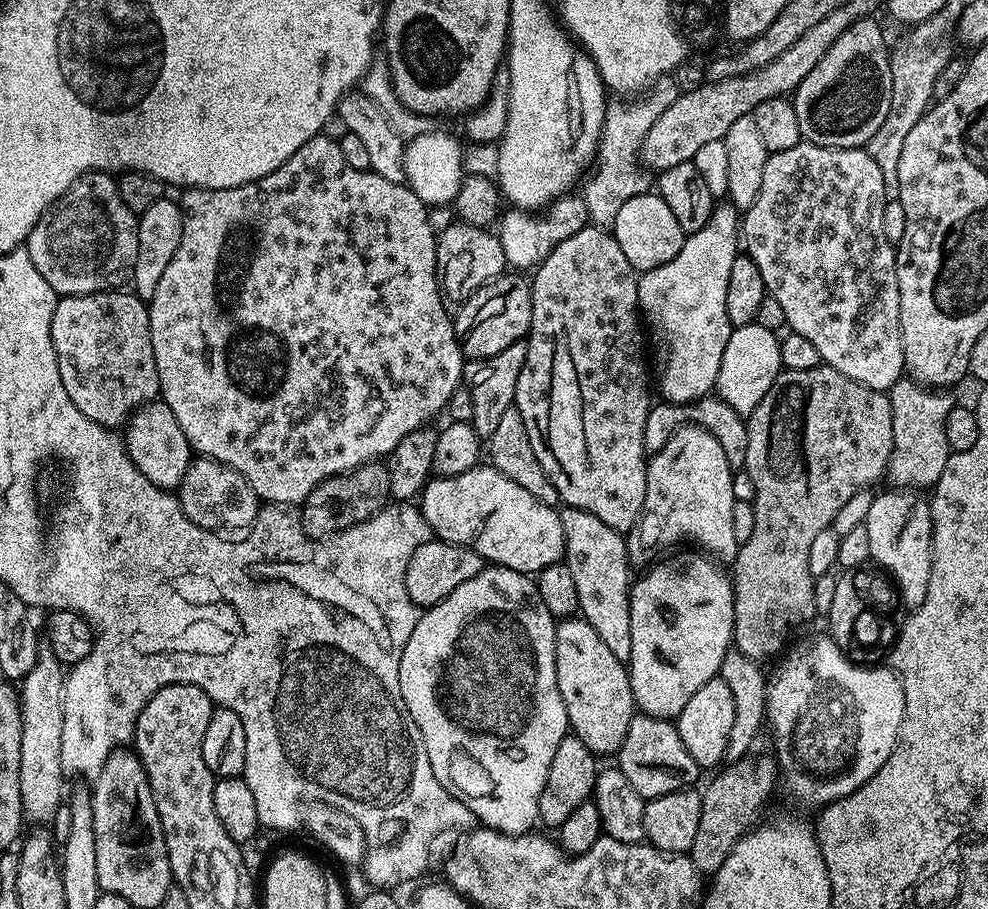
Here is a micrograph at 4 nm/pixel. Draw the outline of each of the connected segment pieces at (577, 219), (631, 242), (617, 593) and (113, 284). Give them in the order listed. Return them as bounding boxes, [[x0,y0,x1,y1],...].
[[496,194,589,270],[610,190,686,274],[559,506,634,662],[26,170,138,296]]

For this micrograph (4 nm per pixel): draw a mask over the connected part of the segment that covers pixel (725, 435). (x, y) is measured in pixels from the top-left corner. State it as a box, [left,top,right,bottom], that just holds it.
[644,394,748,470]

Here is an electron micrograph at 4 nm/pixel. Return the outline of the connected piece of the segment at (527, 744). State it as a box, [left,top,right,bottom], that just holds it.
[398,566,570,836]

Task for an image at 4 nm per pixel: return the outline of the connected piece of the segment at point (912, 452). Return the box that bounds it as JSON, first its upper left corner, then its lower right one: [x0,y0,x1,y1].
[886,378,958,486]

